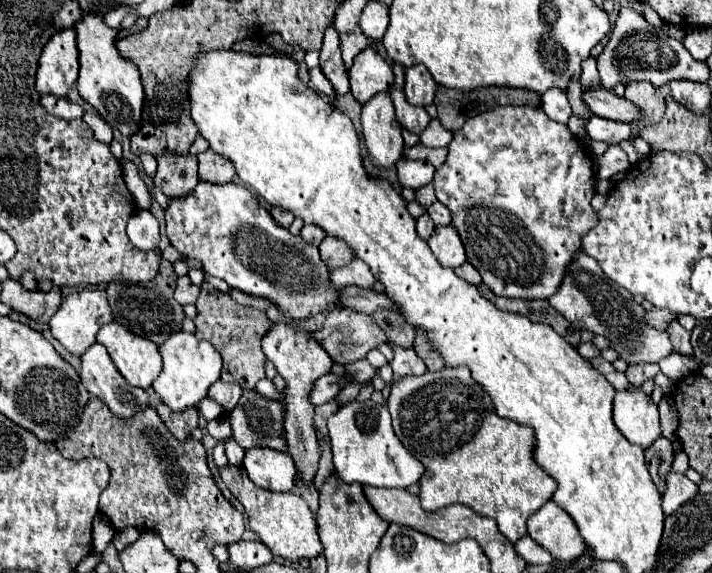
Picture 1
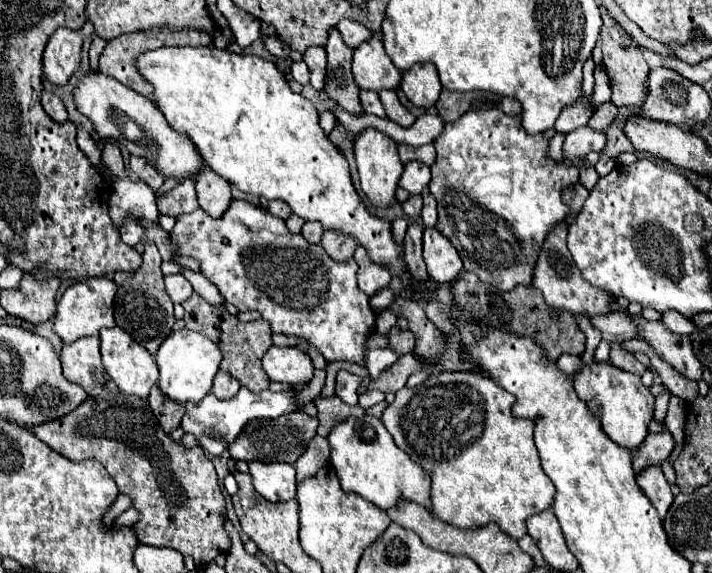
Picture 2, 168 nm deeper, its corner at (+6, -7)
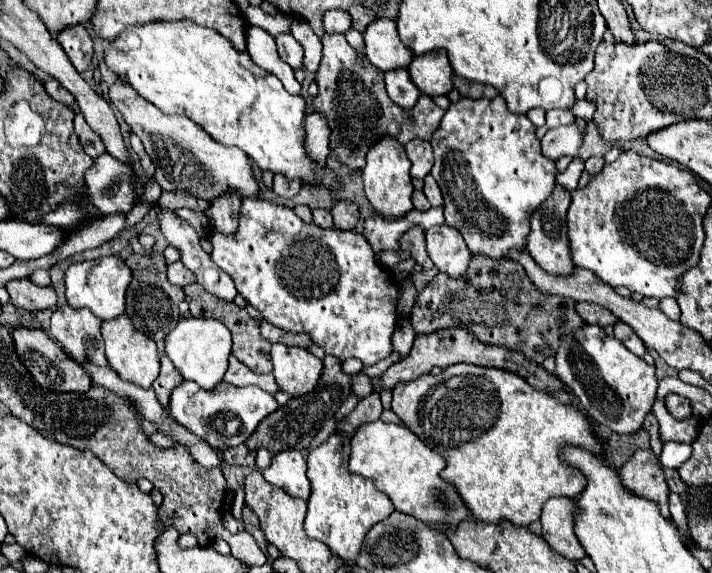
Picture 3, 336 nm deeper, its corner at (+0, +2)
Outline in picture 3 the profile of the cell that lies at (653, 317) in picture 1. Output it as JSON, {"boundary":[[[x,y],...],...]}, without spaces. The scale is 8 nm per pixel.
{"boundary":[[[578,302],[576,304],[576,312],[586,324],[606,326],[606,324],[618,322],[618,318],[612,316],[612,312],[608,312],[606,308],[600,308],[598,304],[592,304],[592,302]]]}

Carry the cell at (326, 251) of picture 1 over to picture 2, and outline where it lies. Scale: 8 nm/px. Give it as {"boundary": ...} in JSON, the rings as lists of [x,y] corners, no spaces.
{"boundary":[[[324,231],[320,245],[326,249],[326,253],[330,257],[334,257],[334,261],[352,259],[354,251],[358,247],[358,243],[352,237],[346,237],[346,235],[340,235],[340,233],[332,233],[332,231]]]}

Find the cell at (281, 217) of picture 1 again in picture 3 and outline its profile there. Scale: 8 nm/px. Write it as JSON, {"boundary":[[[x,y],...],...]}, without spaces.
{"boundary":[[[274,174],[274,192],[278,196],[284,196],[284,198],[294,198],[300,190],[300,180],[288,180],[286,176],[280,176],[280,174]]]}

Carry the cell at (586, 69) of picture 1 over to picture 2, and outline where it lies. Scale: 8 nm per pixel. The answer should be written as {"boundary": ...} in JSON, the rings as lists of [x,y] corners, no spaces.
{"boundary":[[[580,97],[580,101],[574,101],[574,105],[568,105],[566,109],[562,109],[554,129],[562,133],[570,133],[582,125],[588,125],[592,115],[594,115],[592,97]]]}

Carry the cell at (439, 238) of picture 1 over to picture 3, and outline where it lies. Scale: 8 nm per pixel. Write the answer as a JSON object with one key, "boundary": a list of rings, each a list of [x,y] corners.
{"boundary":[[[442,224],[426,230],[426,246],[434,266],[440,272],[448,274],[450,278],[464,276],[472,252],[468,252],[468,246],[464,244],[456,228],[448,228],[446,224]]]}

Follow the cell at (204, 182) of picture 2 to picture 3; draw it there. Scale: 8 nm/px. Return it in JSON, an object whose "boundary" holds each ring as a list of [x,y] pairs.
{"boundary":[[[224,194],[210,202],[210,208],[206,210],[206,216],[210,218],[210,224],[214,230],[224,234],[234,234],[238,230],[238,214],[240,214],[242,200],[238,194]]]}

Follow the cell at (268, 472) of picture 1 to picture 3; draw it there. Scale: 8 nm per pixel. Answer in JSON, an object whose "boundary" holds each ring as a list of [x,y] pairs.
{"boundary":[[[298,450],[280,452],[274,456],[274,462],[270,468],[266,468],[262,474],[264,478],[288,492],[290,496],[308,500],[310,496],[310,480],[306,476],[306,458]]]}

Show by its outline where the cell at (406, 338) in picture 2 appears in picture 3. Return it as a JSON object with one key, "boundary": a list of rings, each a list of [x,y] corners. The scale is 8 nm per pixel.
{"boundary":[[[472,256],[470,268],[462,278],[448,278],[440,272],[418,294],[412,308],[412,326],[416,334],[430,334],[442,328],[466,328],[486,344],[498,344],[508,350],[522,352],[528,360],[542,364],[546,356],[554,356],[564,332],[584,326],[574,310],[576,302],[564,296],[548,296],[534,288],[524,268],[514,260],[492,260]]]}

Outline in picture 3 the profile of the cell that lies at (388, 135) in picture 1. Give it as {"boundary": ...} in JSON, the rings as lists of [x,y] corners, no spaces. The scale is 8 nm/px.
{"boundary":[[[386,136],[370,148],[370,152],[366,154],[366,166],[362,170],[362,180],[364,180],[366,198],[374,206],[376,212],[396,218],[412,210],[414,186],[410,178],[410,160],[406,156],[404,146],[398,144],[396,138]]]}

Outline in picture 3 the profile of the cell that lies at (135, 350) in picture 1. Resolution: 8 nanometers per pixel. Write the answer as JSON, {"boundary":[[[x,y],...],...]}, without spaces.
{"boundary":[[[126,314],[118,316],[116,320],[102,322],[102,338],[106,344],[106,360],[108,364],[112,364],[116,374],[122,380],[132,382],[136,386],[152,388],[152,382],[158,378],[158,372],[160,372],[160,358],[158,358],[158,348],[154,340],[148,340],[144,332],[136,330],[132,320],[128,320]]]}

